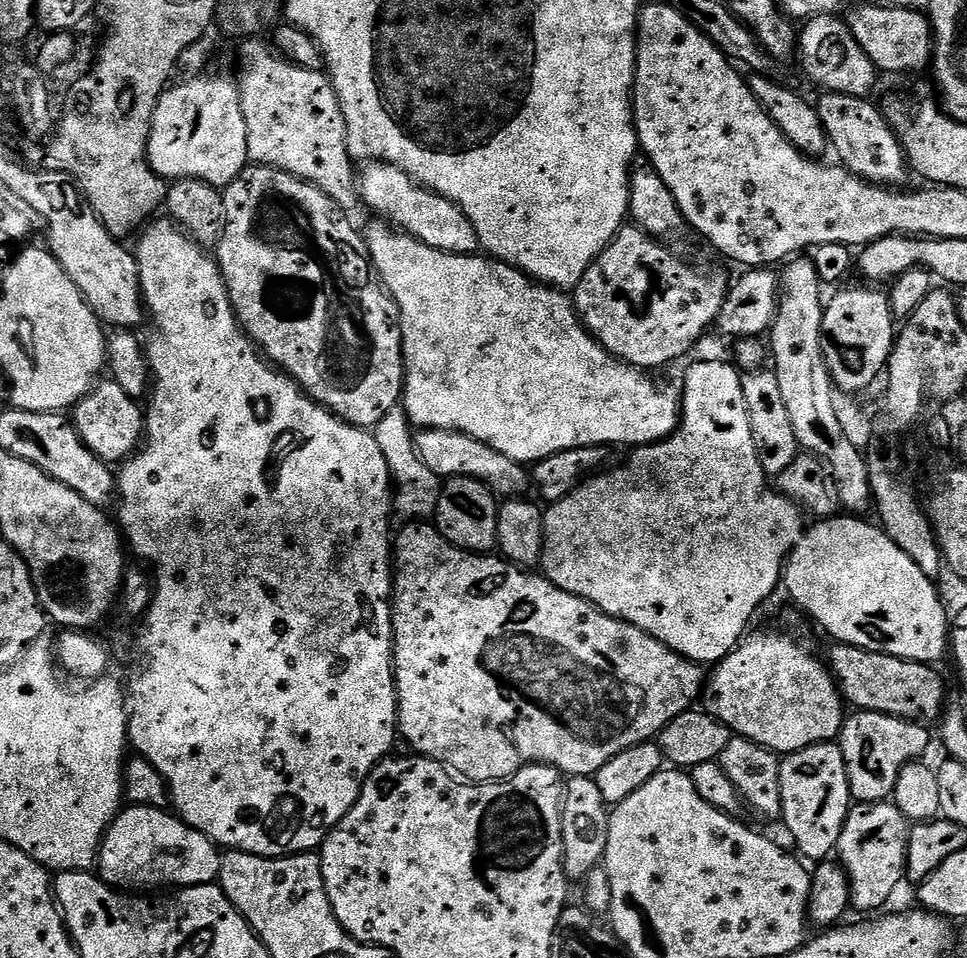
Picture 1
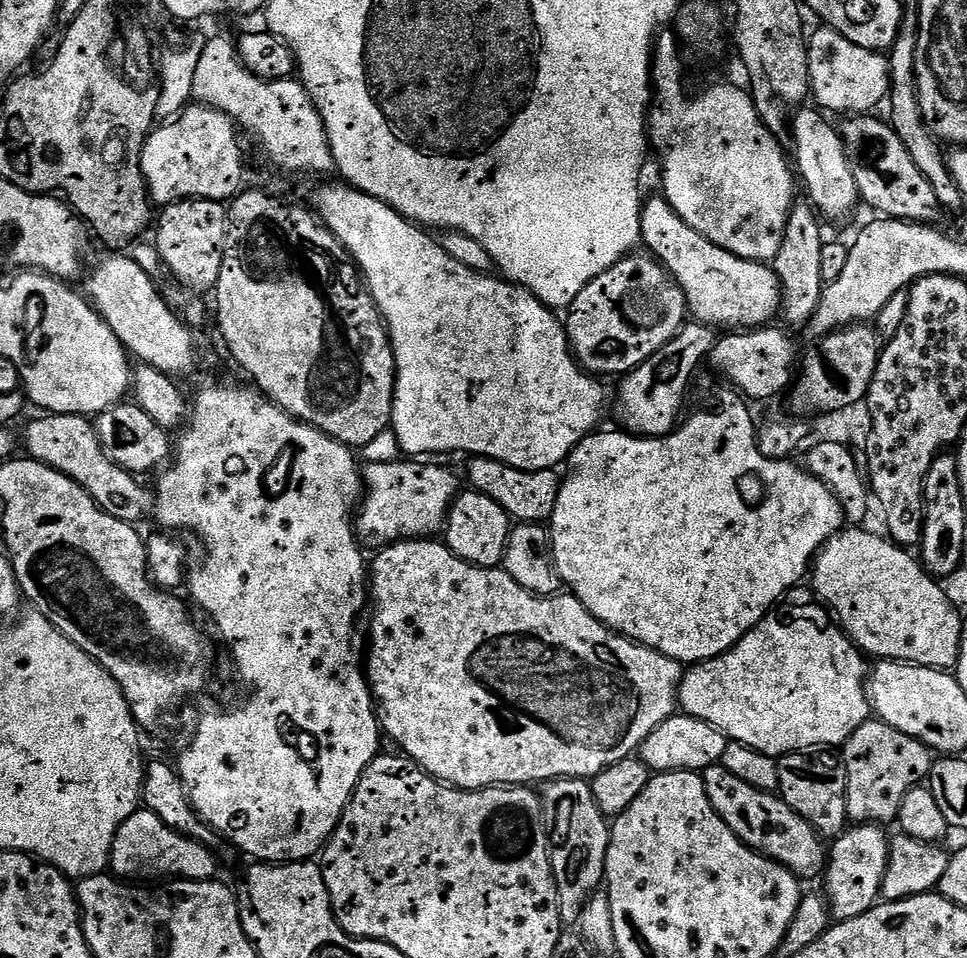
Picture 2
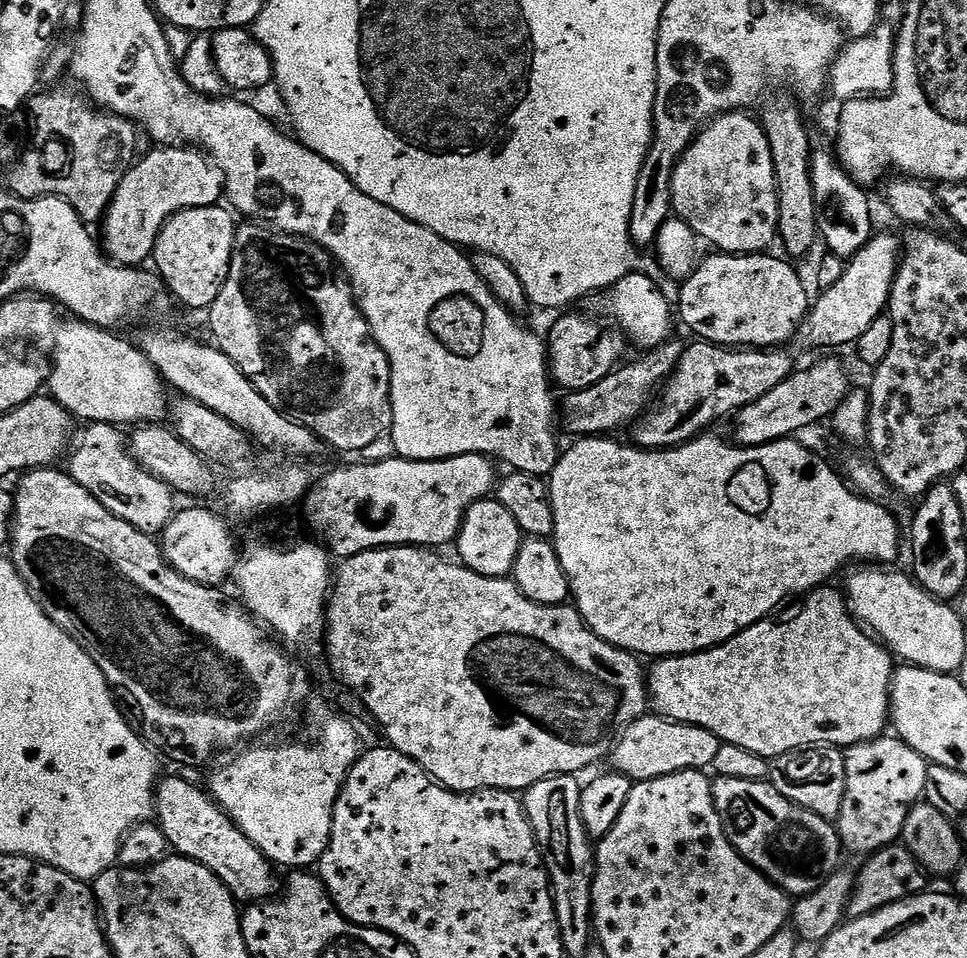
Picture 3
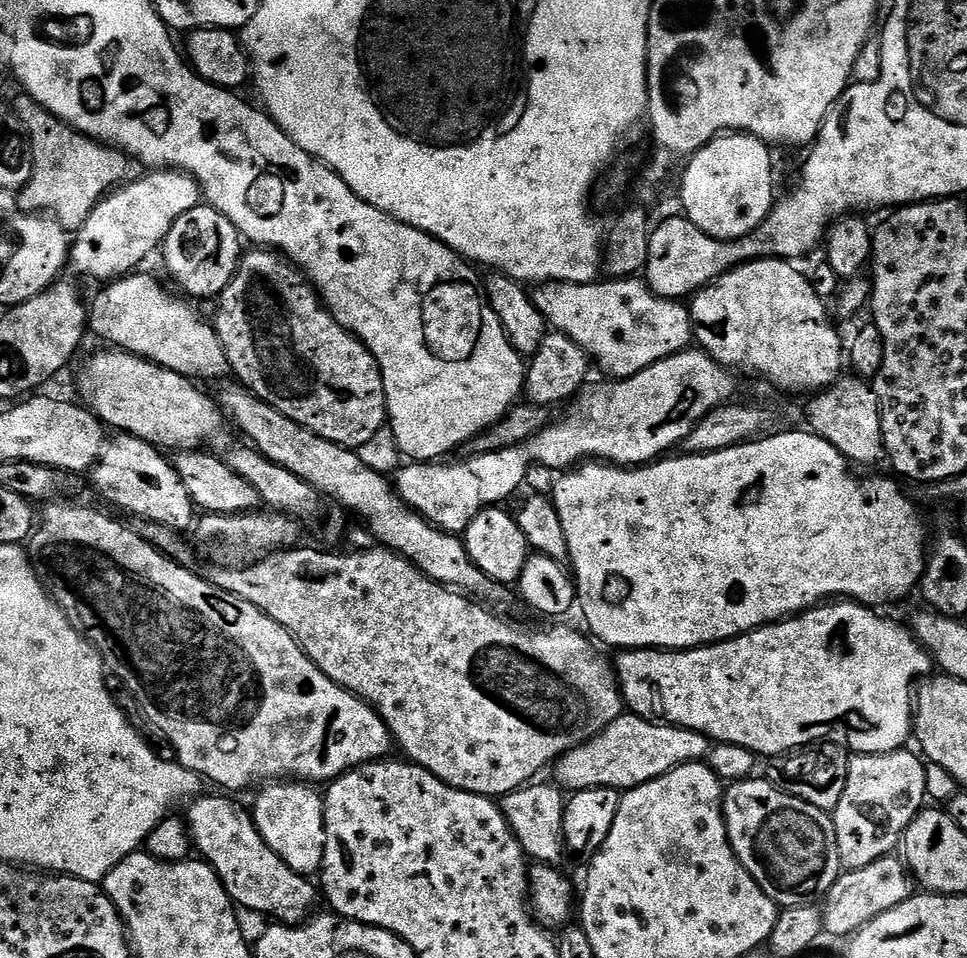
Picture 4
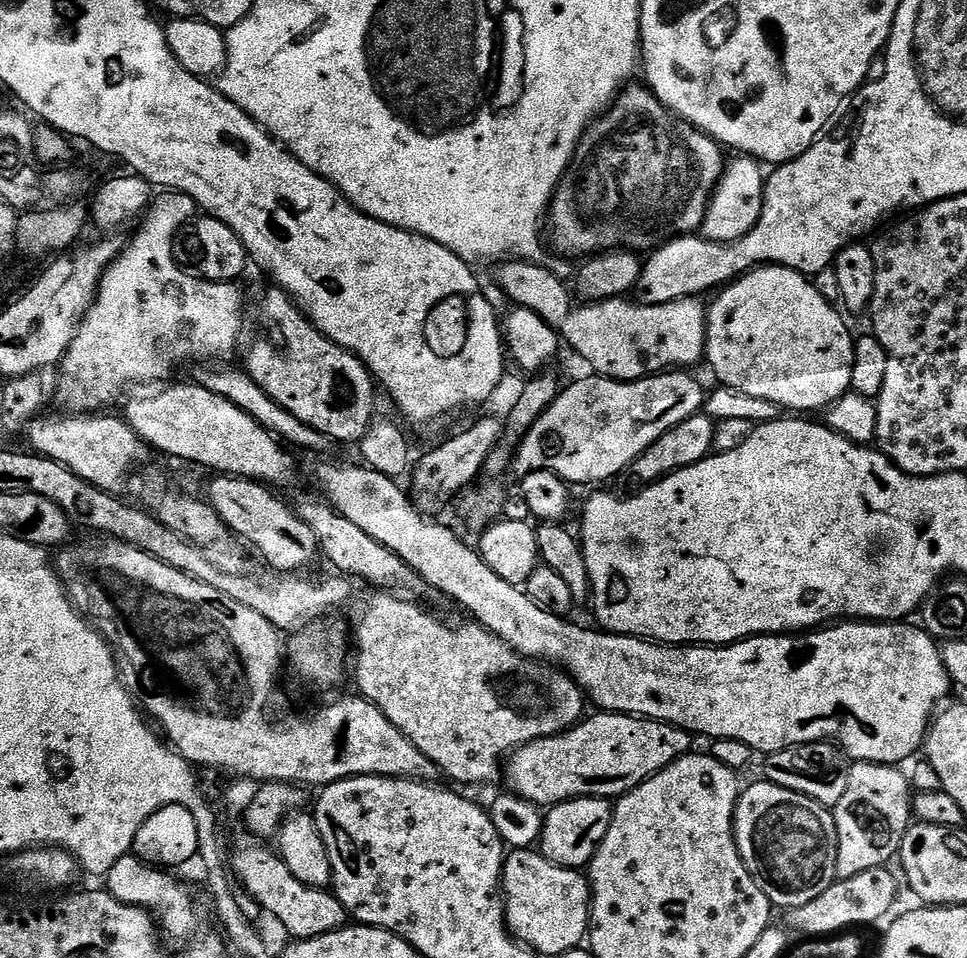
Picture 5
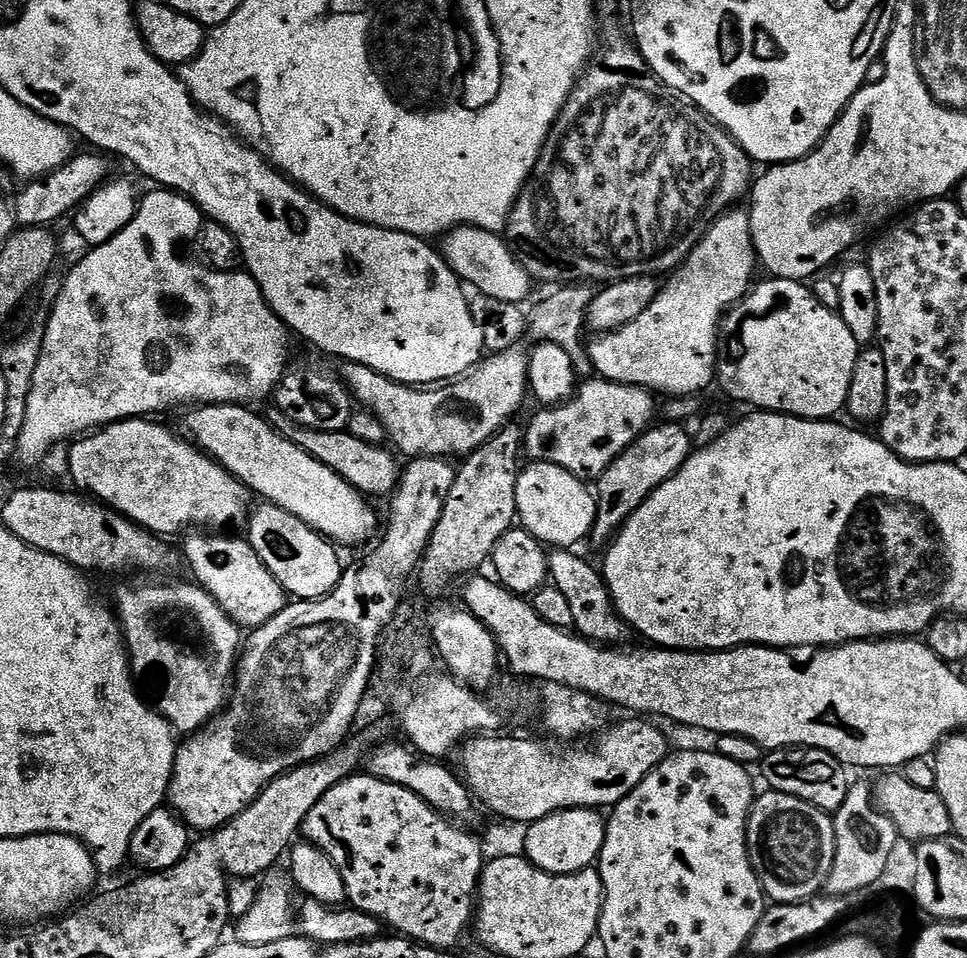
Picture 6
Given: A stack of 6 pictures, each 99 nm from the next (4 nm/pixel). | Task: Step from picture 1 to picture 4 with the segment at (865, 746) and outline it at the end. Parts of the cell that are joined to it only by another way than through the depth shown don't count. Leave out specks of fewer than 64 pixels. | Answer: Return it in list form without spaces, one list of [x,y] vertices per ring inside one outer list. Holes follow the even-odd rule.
[[[908,751],[849,755],[846,790],[842,790],[842,798],[838,806],[830,813],[838,838],[838,858],[841,869],[851,870],[870,866],[870,862],[878,862],[878,858],[893,855],[901,847],[904,831],[925,807],[926,764],[915,751],[914,753]]]

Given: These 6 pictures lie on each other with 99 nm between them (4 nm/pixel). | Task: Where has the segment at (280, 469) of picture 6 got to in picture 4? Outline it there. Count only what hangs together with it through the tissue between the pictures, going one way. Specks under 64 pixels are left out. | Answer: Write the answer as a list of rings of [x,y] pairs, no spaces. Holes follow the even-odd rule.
[[[107,351],[85,362],[80,372],[79,399],[109,429],[142,438],[161,450],[172,448],[181,452],[203,449],[207,440],[223,430],[226,417],[219,403],[199,392],[189,377],[130,352]]]

